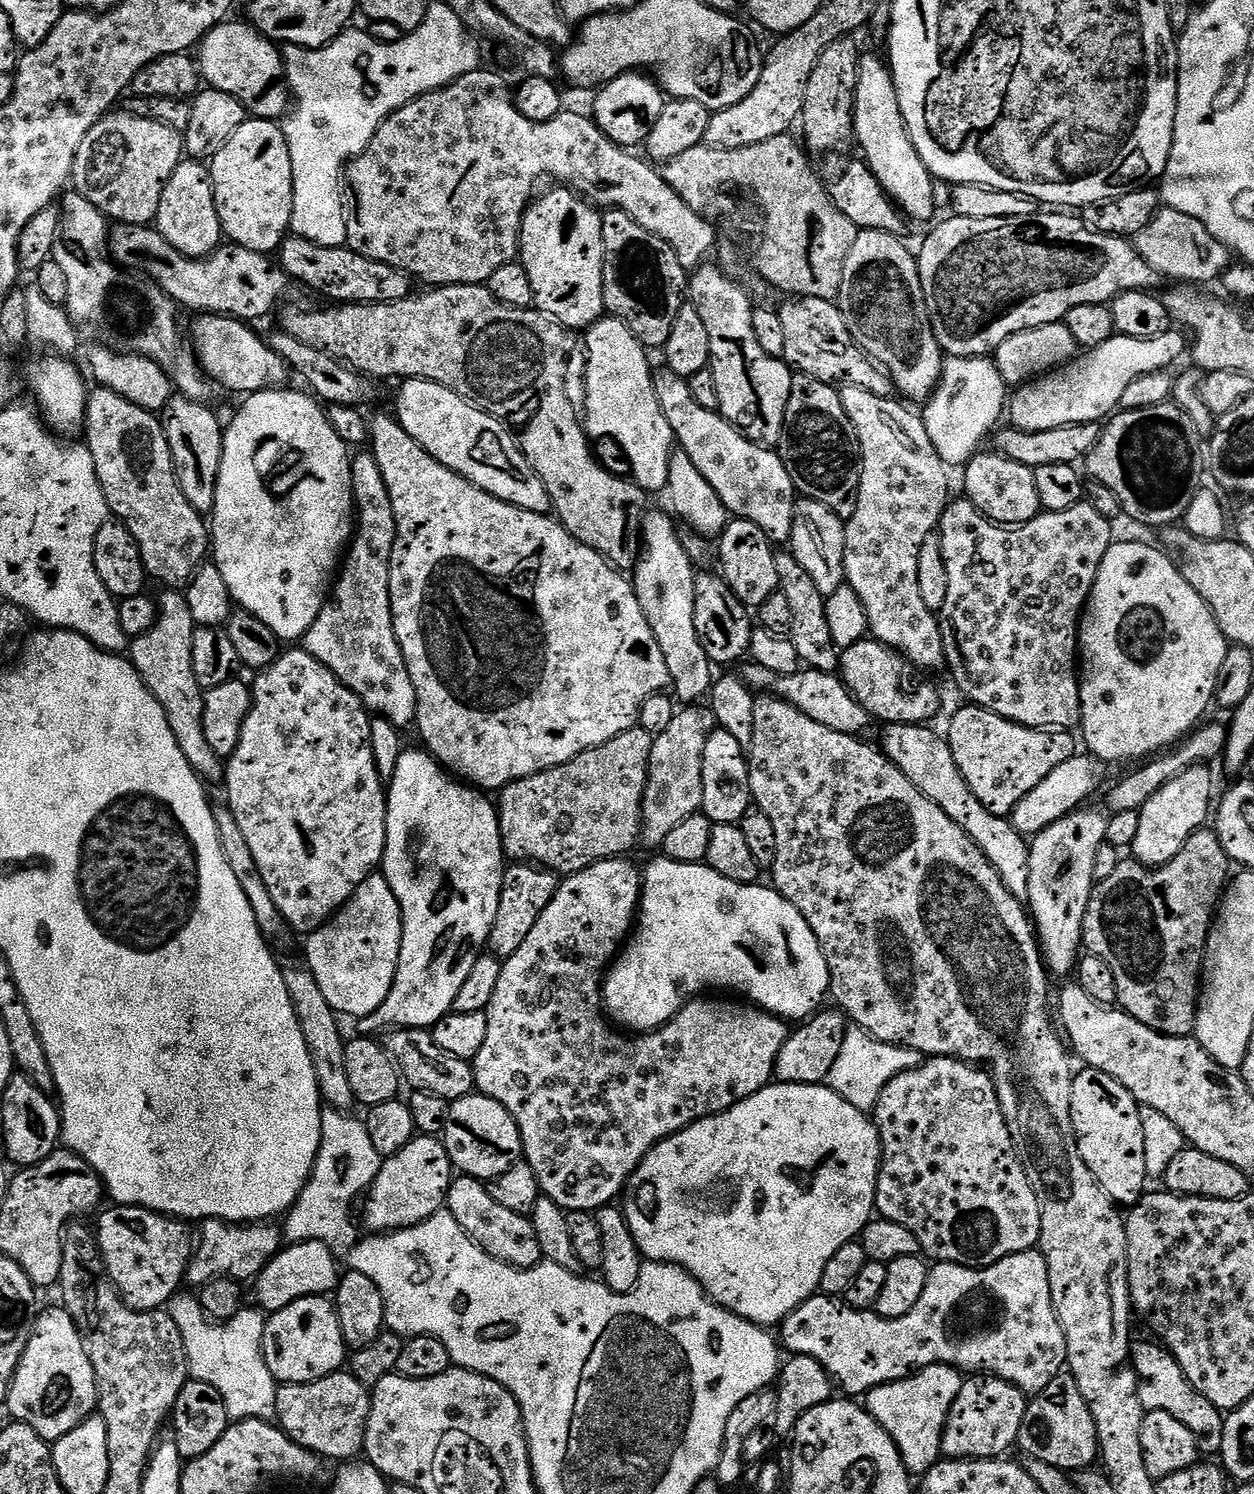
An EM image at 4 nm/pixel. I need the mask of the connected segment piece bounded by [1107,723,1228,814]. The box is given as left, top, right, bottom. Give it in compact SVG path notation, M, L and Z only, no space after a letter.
M1205 723L1193 731L1173 750L1167 751L1149 762L1141 763L1137 767L1141 767L1137 772L1130 773L1117 788L1110 789L1108 792L1109 809L1107 808L1107 811L1109 813L1111 813L1110 811L1117 812L1117 814L1139 812L1142 806L1146 806L1146 802L1150 802L1150 798L1154 798L1154 794L1158 794L1158 790L1162 790L1162 786L1166 786L1166 782L1170 782L1170 778L1178 778L1178 774L1182 774L1182 770L1192 768L1196 764L1211 765L1213 763L1211 760L1219 761L1224 754L1228 730L1223 723L1221 725L1207 724Z

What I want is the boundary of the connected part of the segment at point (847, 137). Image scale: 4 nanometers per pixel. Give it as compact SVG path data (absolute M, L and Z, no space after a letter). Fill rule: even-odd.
M855 37L838 39L833 45L828 46L822 52L817 66L810 76L809 85L806 86L806 102L803 103L803 113L800 115L799 123L804 124L803 143L809 153L832 152L828 154L840 154L844 147L854 140L852 130L853 94L856 92L858 70L860 69L860 57L862 50L858 48Z

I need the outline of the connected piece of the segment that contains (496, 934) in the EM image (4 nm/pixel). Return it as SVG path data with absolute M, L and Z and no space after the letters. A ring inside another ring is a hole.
M516 862L505 867L502 894L498 898L498 915L494 918L494 926L490 930L488 939L491 955L501 961L509 960L522 947L522 942L526 942L530 930L534 930L534 922L542 918L542 910L550 906L559 885L557 873L548 868L527 862Z

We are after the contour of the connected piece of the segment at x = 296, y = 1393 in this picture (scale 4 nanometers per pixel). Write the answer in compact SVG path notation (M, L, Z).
M348 1370L305 1384L281 1384L276 1390L276 1420L279 1427L298 1446L316 1453L325 1461L352 1462L363 1453L371 1405L369 1385L358 1382L358 1378L354 1378Z

